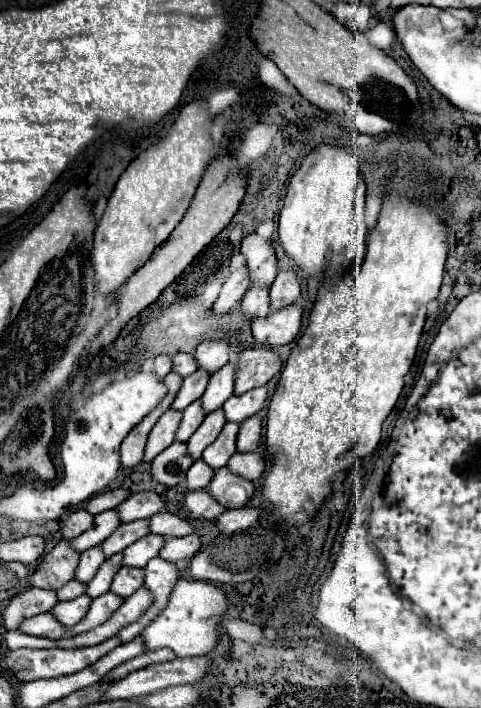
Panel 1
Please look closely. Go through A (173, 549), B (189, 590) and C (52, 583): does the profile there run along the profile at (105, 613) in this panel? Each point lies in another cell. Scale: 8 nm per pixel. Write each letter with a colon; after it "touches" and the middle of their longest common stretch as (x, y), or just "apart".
A: apart
B: apart
C: apart

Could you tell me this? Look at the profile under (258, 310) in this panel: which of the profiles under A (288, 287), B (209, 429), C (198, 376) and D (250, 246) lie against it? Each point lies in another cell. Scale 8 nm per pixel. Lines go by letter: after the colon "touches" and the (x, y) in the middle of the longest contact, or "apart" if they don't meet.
A: touches (269, 299)
B: apart
C: apart
D: touches (260, 285)

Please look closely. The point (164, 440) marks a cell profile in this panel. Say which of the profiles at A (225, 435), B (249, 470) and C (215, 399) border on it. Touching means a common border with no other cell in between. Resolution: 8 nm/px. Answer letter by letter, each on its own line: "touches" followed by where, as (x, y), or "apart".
A: apart
B: apart
C: apart

